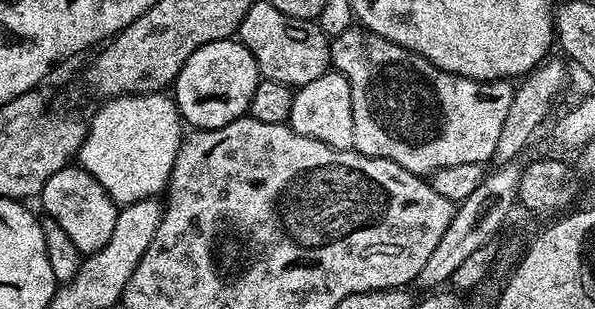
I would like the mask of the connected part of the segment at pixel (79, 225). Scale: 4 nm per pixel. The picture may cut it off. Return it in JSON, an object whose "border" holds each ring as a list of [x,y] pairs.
{"border":[[[69,167],[50,175],[38,201],[39,204],[44,204],[44,209],[48,212],[47,220],[58,223],[58,227],[66,231],[70,243],[74,243],[79,253],[87,255],[106,247],[106,239],[110,239],[114,231],[118,206],[111,195],[84,169]]]}

